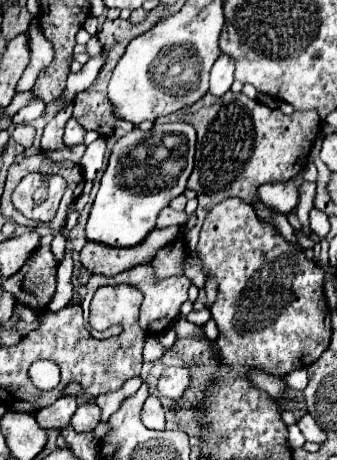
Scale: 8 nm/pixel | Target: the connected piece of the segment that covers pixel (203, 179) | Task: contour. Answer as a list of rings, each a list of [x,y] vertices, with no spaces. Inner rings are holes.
[[[226,92],[220,98],[206,94],[196,104],[156,120],[156,124],[164,122],[188,122],[198,134],[196,164],[188,180],[188,188],[198,196],[196,224],[186,232],[192,236],[192,240],[186,236],[186,248],[190,252],[196,252],[200,226],[212,206],[232,196],[238,196],[246,204],[254,204],[258,200],[258,186],[268,182],[286,182],[298,176],[314,144],[314,136],[320,132],[320,118],[316,112],[292,112],[286,116],[280,110],[272,110],[234,92]]]

